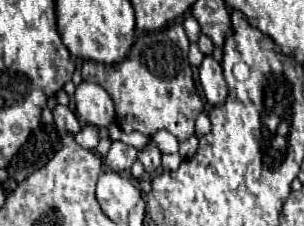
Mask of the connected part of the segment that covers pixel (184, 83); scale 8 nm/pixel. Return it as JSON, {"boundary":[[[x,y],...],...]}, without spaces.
{"boundary":[[[172,24],[172,28],[142,34],[120,64],[84,62],[82,76],[86,82],[100,84],[112,96],[116,104],[116,122],[124,132],[138,130],[146,136],[154,136],[158,130],[168,130],[182,142],[194,134],[194,120],[204,108],[194,88],[188,44],[184,28]]]}

